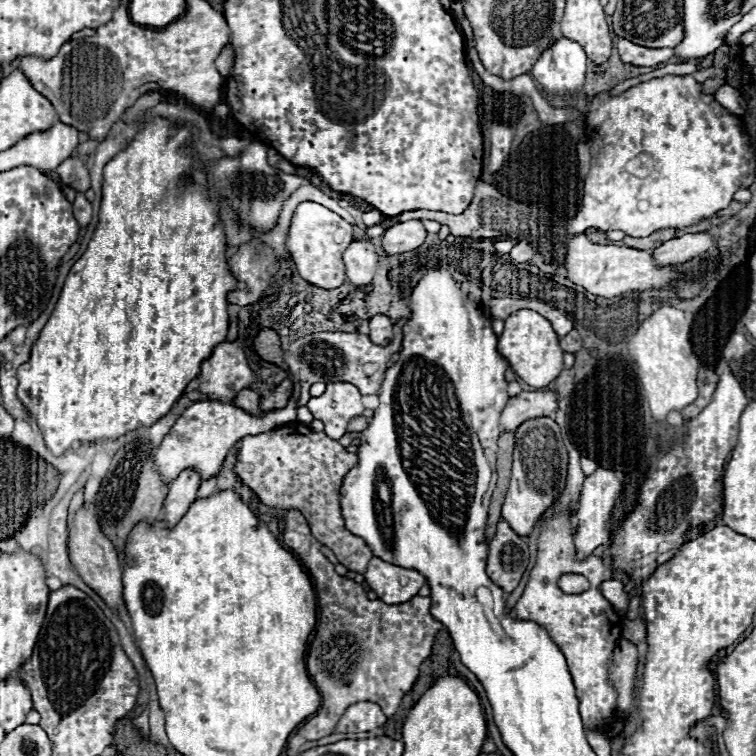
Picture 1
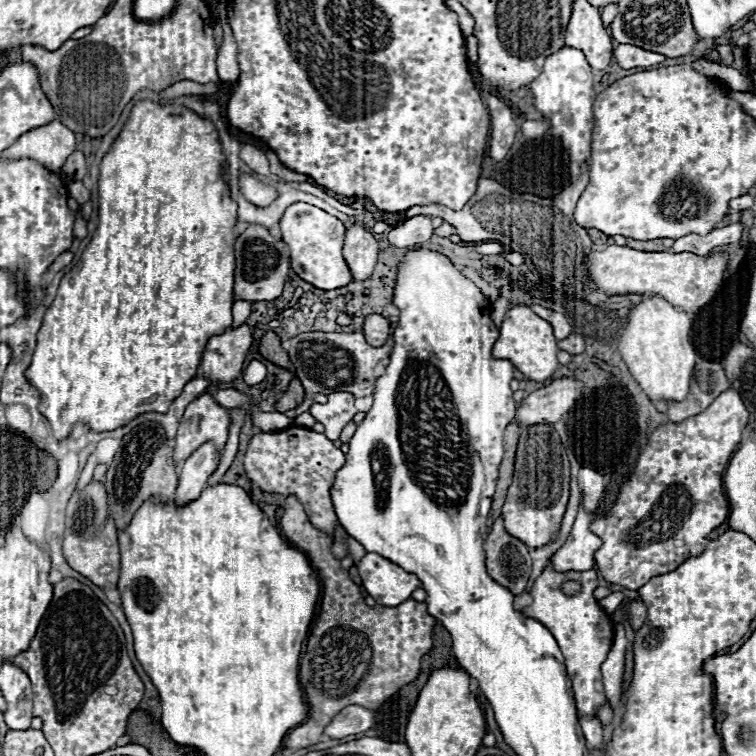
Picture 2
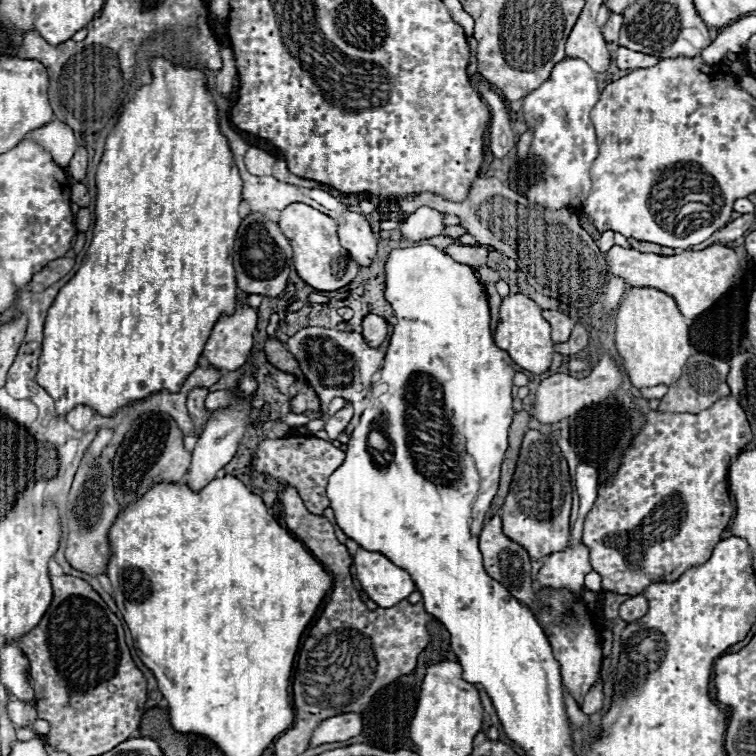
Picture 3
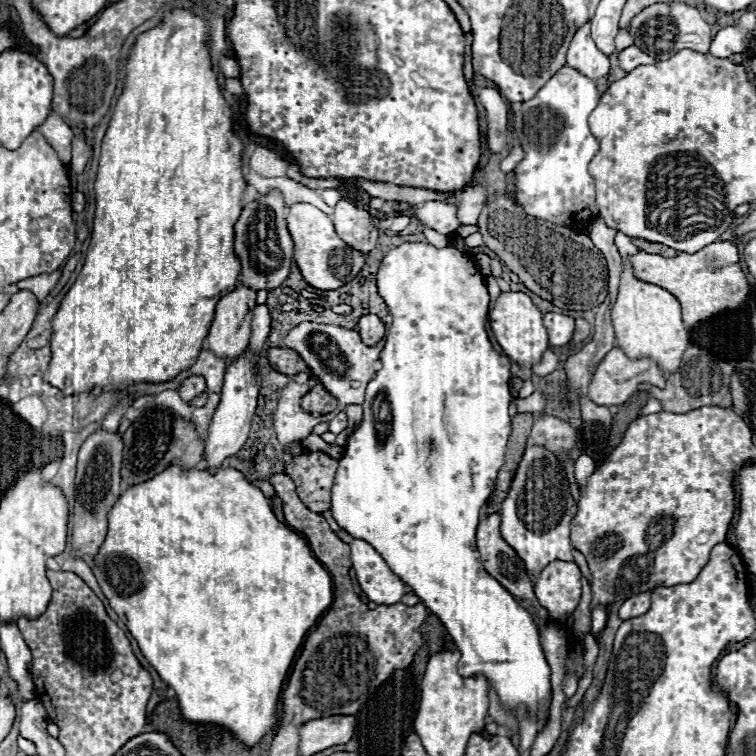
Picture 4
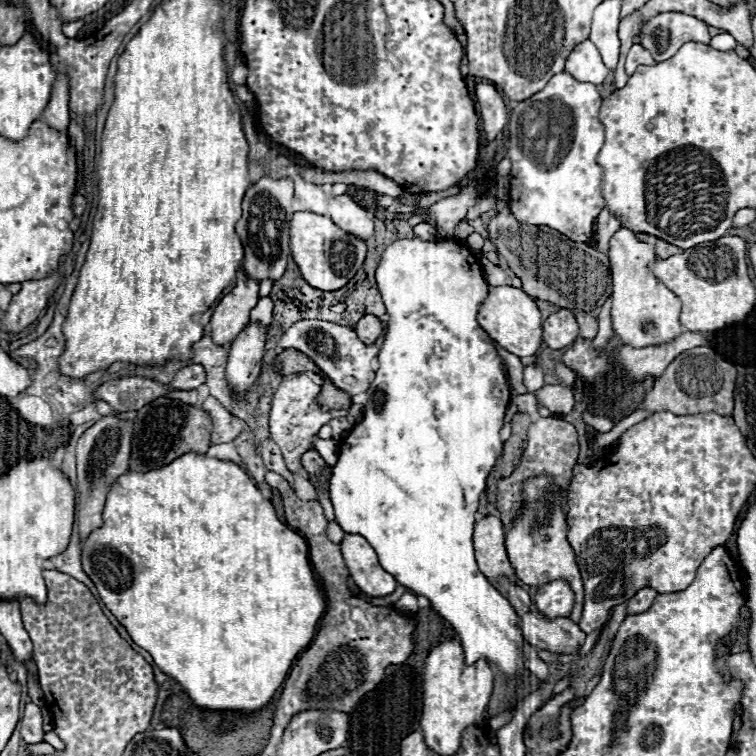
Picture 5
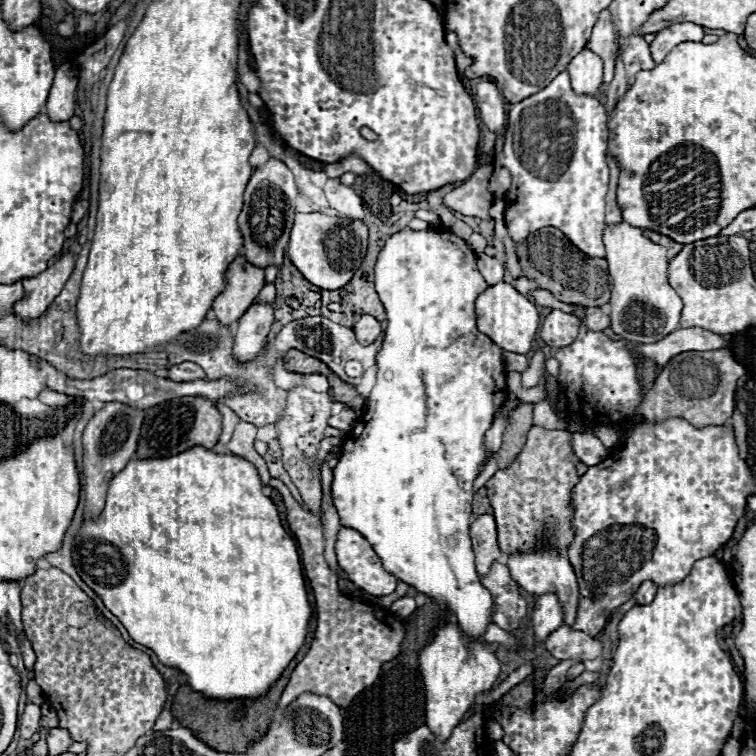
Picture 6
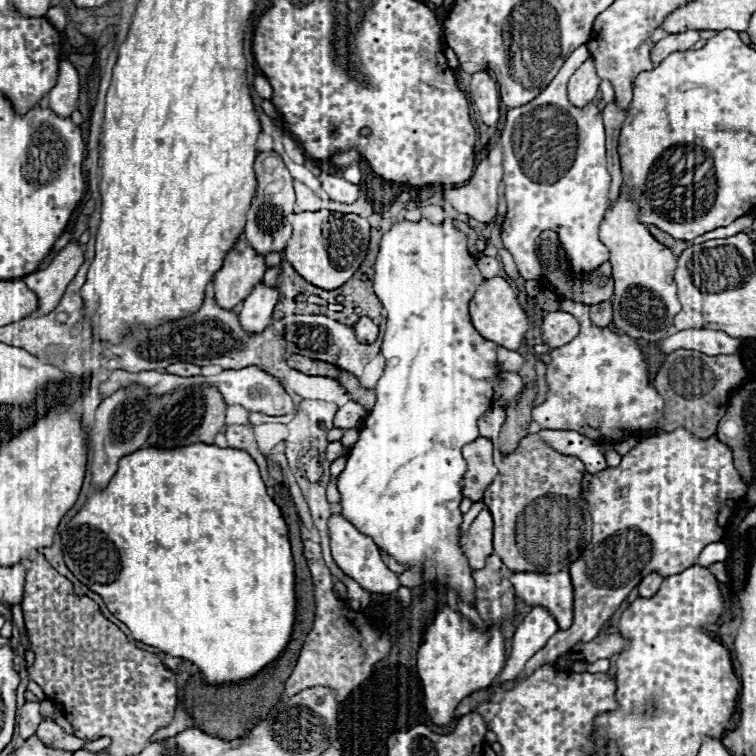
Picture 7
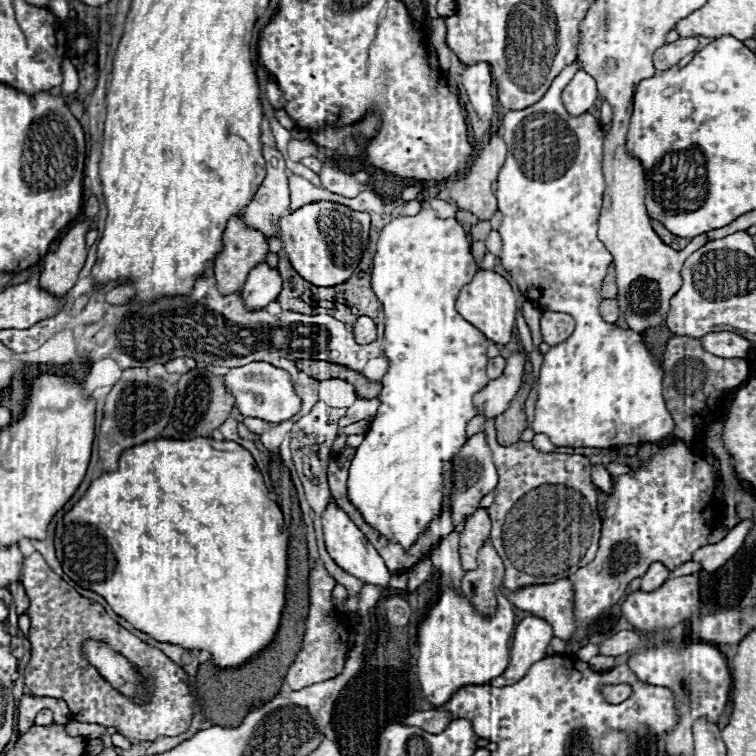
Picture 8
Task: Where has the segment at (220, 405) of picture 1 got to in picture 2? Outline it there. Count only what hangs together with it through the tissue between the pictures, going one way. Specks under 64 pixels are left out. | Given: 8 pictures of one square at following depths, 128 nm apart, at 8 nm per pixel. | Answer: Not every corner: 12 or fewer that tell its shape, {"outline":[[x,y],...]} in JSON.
{"outline":[[200,394],[186,408],[174,438],[174,464],[200,444],[222,450],[230,418]]}

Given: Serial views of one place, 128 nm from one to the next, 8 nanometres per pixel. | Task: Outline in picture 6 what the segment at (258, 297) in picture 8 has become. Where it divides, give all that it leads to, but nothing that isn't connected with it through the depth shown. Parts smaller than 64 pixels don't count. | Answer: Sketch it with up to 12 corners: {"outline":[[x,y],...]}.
{"outline":[[254,302],[238,320],[234,356],[252,360],[274,320],[270,304]]}

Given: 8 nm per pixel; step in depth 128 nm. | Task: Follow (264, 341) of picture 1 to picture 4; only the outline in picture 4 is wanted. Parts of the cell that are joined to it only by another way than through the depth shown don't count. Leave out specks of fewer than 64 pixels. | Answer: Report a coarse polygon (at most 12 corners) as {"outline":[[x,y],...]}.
{"outline":[[270,348],[268,360],[282,374],[308,370],[290,348]]}

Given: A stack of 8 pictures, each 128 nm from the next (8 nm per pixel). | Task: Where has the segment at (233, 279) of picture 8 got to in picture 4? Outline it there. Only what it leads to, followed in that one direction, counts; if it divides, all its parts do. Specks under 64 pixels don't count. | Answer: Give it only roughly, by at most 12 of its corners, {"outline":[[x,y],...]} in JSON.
{"outline":[[256,290],[220,298],[208,348],[232,362],[246,350]]}

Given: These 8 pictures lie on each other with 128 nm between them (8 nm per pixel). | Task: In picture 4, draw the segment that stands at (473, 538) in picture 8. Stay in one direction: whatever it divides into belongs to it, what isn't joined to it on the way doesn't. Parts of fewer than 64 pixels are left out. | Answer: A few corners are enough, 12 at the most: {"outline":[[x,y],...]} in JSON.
{"outline":[[500,514],[480,520],[486,572],[516,598],[538,604],[522,560],[500,536]]}

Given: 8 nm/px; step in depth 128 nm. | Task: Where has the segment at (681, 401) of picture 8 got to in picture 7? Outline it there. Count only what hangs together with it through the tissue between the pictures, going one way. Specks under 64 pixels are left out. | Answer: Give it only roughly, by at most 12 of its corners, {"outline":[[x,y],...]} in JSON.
{"outline":[[674,350],[656,374],[664,432],[710,438],[740,356]]}

